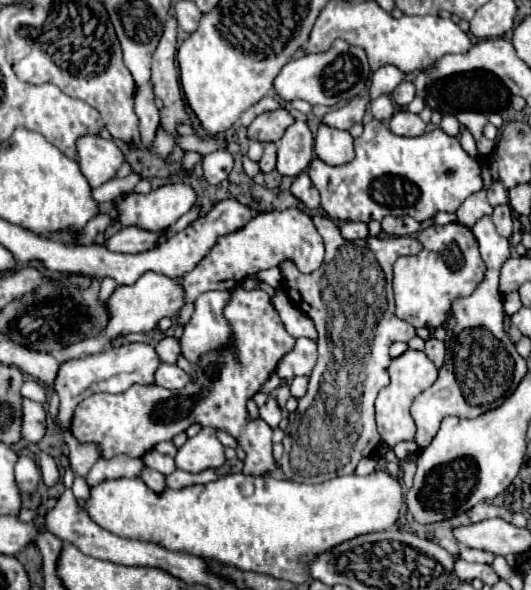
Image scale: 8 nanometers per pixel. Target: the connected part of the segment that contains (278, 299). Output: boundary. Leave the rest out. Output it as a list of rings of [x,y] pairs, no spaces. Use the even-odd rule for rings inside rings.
[[[276,290],[274,296],[272,296],[272,302],[274,302],[274,308],[278,310],[284,326],[286,326],[286,332],[292,336],[292,338],[302,338],[302,336],[308,336],[308,338],[314,338],[316,340],[316,328],[314,328],[314,322],[294,306],[294,302],[288,298],[288,294],[284,290]]]

